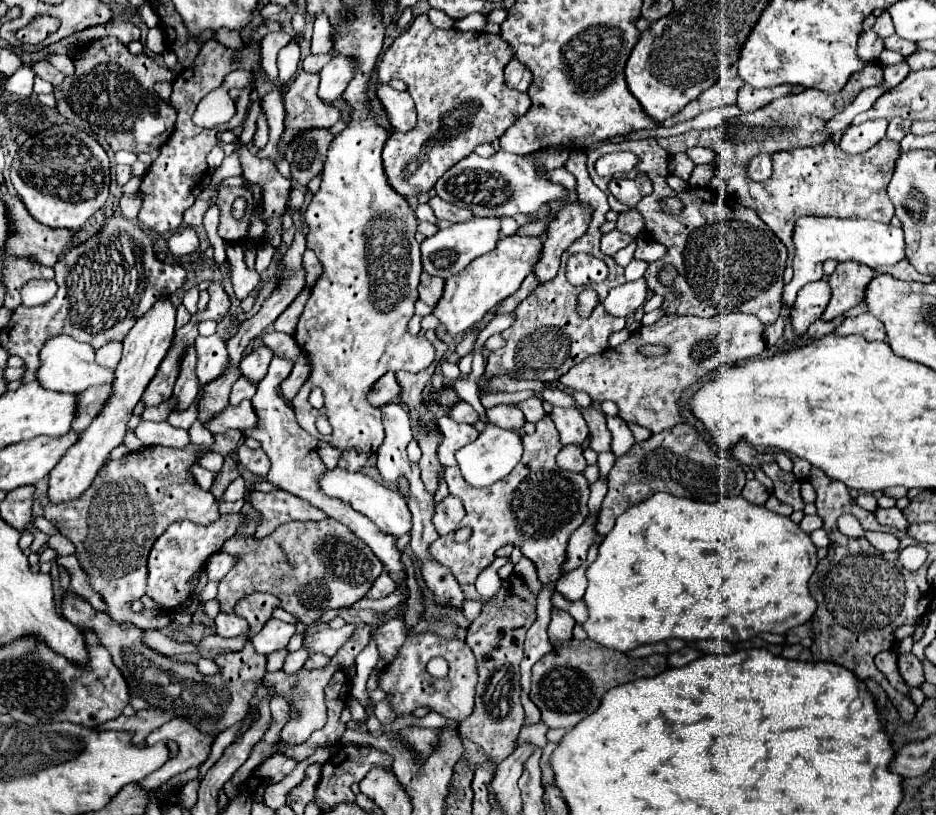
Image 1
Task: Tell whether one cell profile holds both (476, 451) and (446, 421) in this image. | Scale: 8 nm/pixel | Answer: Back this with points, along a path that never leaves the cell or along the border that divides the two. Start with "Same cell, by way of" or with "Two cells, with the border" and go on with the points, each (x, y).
Two cells, with the border (457, 465), (457, 450), (460, 450), (463, 446), (466, 446), (471, 442), (474, 442), (479, 437), (480, 433)

